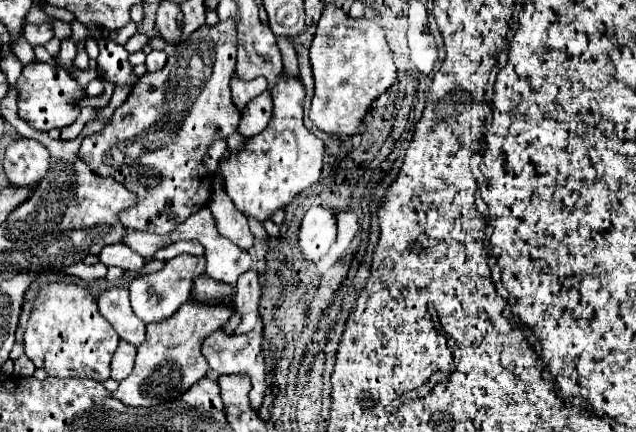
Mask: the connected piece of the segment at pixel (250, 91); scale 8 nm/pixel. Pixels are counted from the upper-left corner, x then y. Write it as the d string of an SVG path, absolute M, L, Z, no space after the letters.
M233 75L231 79L231 93L235 99L235 107L239 107L239 111L245 109L245 105L255 99L257 95L261 95L263 91L267 91L267 79L265 77L257 77L253 81L243 81L237 75Z

